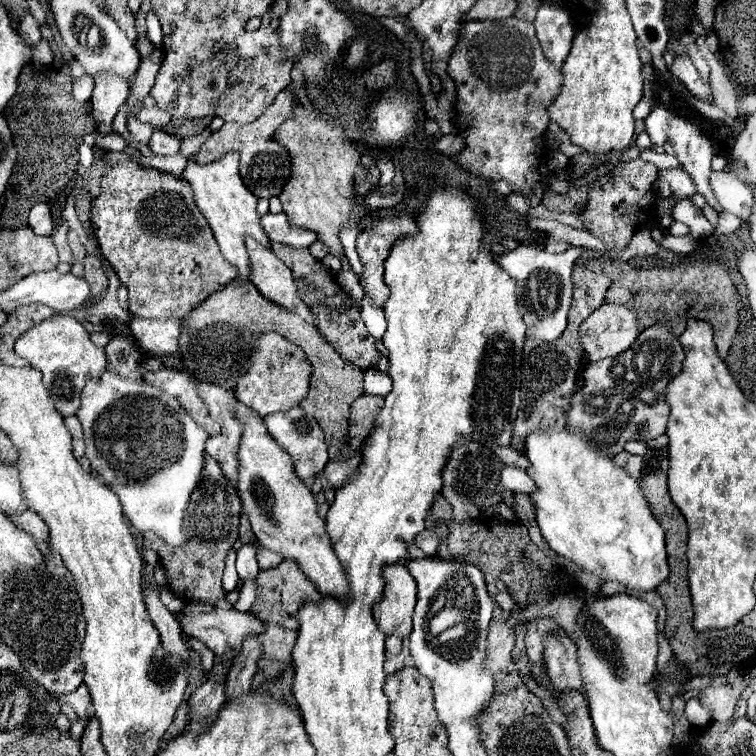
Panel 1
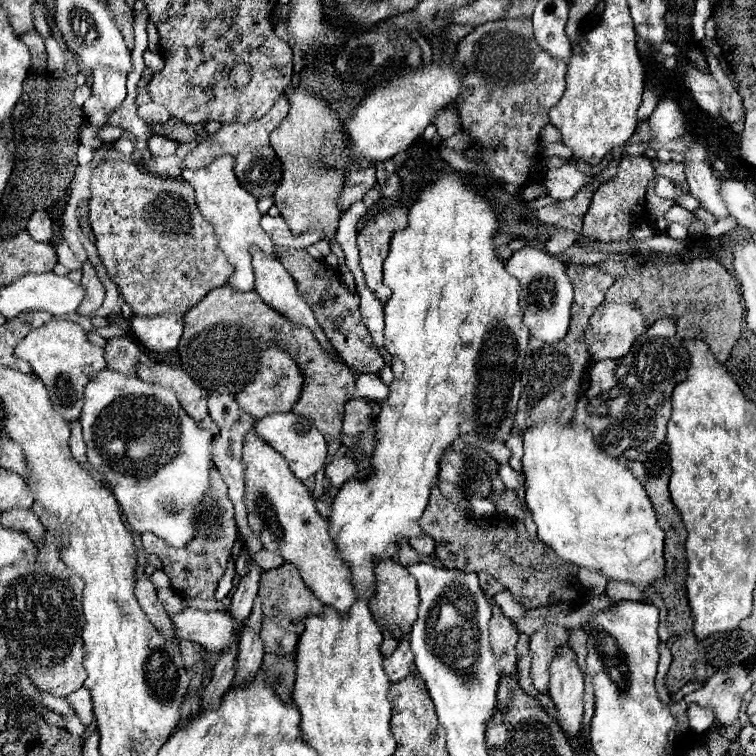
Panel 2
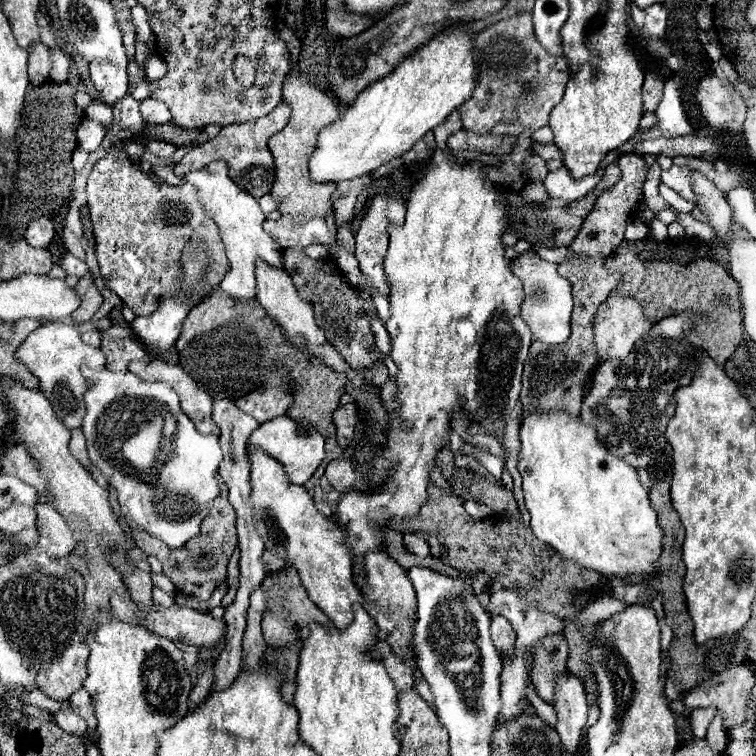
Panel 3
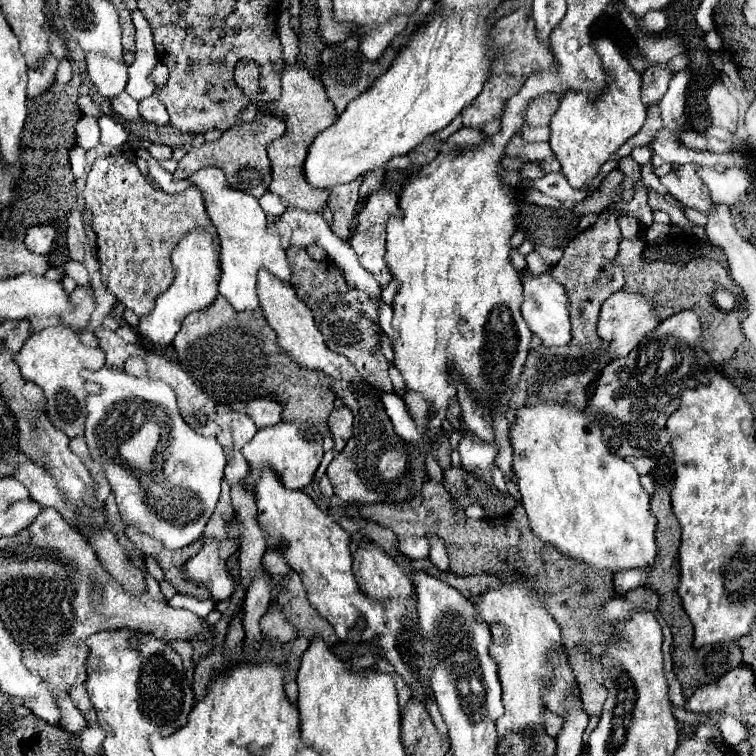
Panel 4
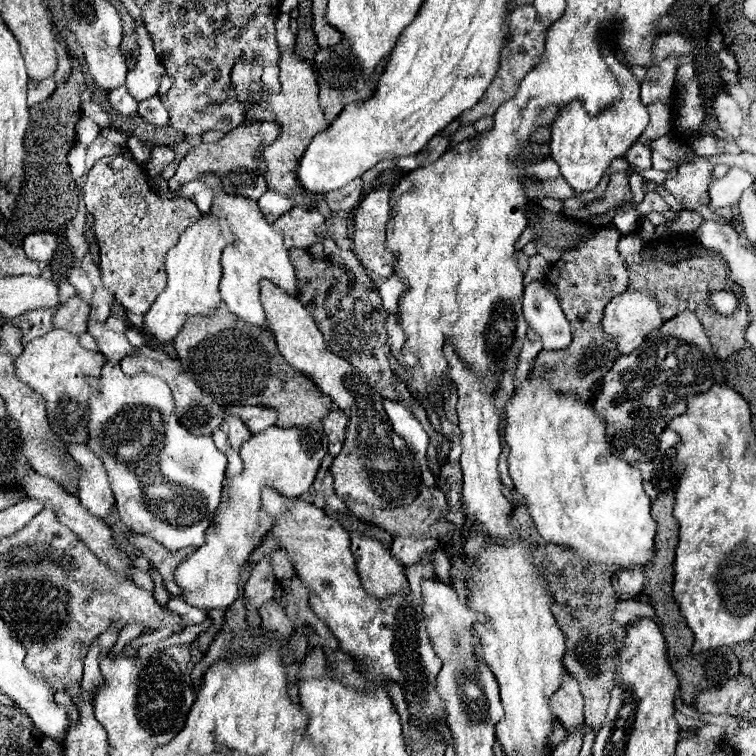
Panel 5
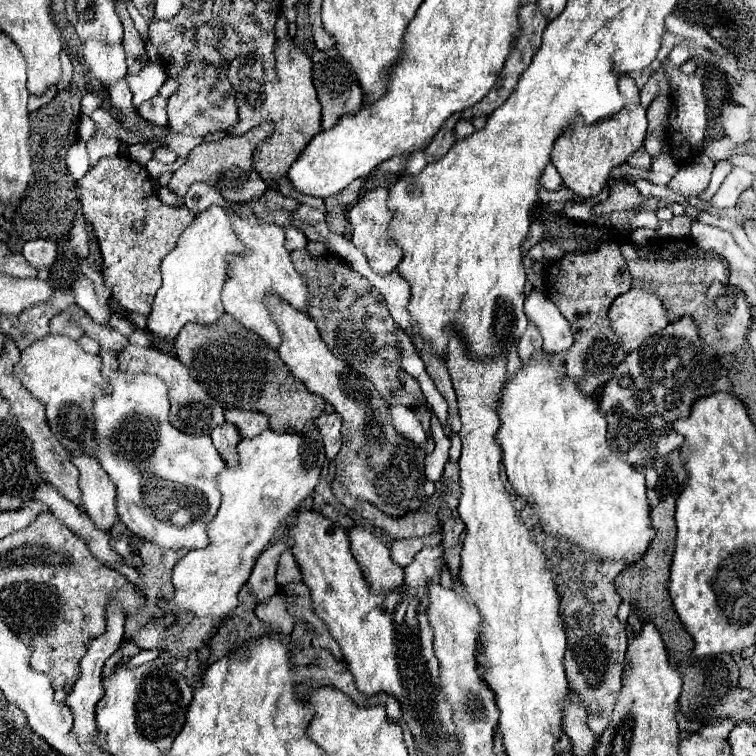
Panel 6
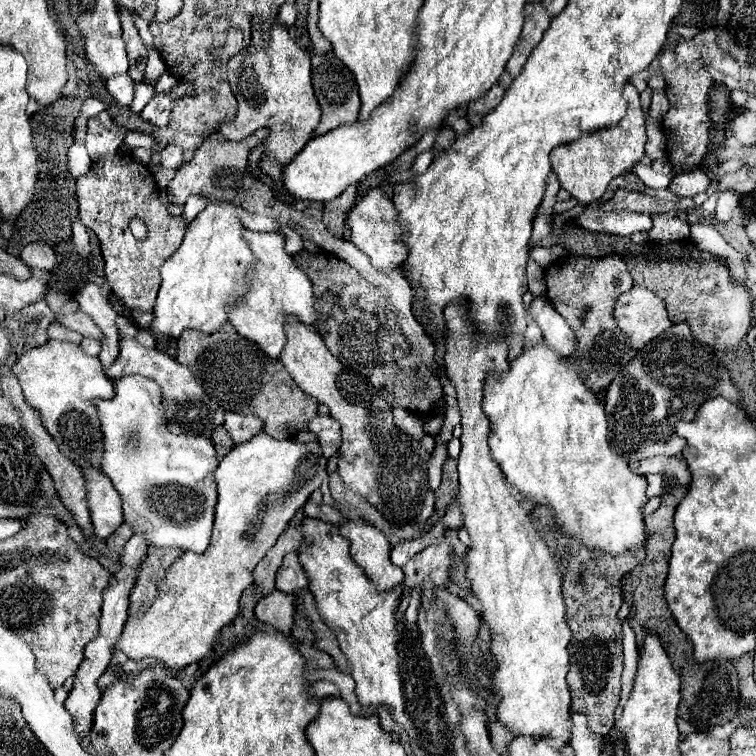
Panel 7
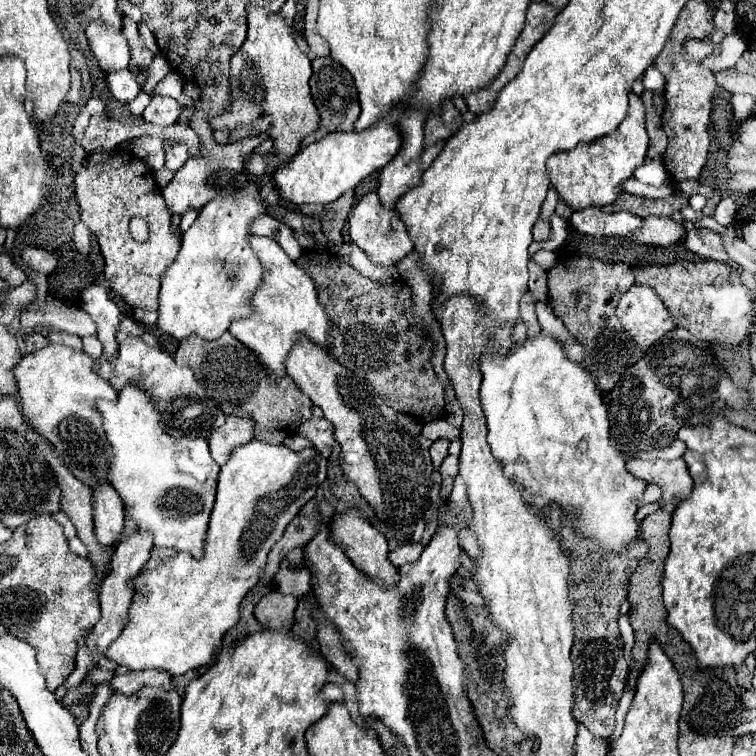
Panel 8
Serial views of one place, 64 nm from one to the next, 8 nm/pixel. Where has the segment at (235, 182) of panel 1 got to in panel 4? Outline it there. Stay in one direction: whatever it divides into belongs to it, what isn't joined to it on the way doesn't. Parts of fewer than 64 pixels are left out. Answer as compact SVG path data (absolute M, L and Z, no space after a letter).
M206 166L194 172L190 178L204 196L206 212L212 218L214 226L218 228L222 240L222 276L220 276L220 294L234 306L234 310L258 310L258 296L256 296L256 274L260 268L274 272L280 280L290 280L290 268L286 262L286 252L280 246L278 236L266 232L266 214L258 206L258 200L250 194L234 190L226 184L226 176L222 168Z

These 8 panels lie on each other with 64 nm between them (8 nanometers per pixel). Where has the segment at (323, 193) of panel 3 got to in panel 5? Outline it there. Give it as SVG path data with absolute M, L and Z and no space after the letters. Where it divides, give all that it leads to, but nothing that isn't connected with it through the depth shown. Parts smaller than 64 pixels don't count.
M282 52L280 56L280 84L282 90L278 94L268 92L262 82L260 82L260 66L236 66L232 68L232 84L238 92L238 100L242 100L248 118L246 124L254 122L254 120L270 120L282 126L280 136L276 138L274 144L270 144L268 148L264 148L262 152L262 160L266 164L266 180L268 180L268 188L284 194L292 200L292 204L296 208L314 208L314 196L304 190L304 186L298 182L294 168L298 166L300 158L304 156L304 150L308 148L308 144L312 142L312 138L322 132L324 128L328 128L328 122L324 118L324 108L318 102L318 82L316 76L310 68L310 64L306 64L300 56L290 54L290 52Z

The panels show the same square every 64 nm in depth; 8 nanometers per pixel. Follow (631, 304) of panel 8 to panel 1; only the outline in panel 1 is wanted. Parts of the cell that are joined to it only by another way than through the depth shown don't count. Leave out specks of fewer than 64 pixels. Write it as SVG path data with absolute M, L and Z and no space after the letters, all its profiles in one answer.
M602 304L580 324L580 344L586 362L618 356L630 348L638 336L636 316L618 304Z

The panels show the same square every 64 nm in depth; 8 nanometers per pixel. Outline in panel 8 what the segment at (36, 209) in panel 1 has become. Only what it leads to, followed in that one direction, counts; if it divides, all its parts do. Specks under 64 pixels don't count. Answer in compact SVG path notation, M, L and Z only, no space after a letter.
M28 246L22 252L22 260L28 268L32 268L36 272L44 272L44 274L50 274L58 264L58 260L50 252L46 252L42 248L36 248L36 246Z

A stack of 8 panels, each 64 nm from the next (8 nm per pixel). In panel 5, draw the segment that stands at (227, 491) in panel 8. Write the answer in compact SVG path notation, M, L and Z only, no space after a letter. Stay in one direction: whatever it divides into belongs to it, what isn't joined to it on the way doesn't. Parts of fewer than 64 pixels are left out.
M272 426L244 442L240 456L244 460L244 472L224 480L228 500L212 520L214 530L206 532L206 544L188 556L176 570L176 582L184 588L182 596L190 604L206 610L228 608L238 598L238 580L248 564L248 556L266 538L272 526L272 516L260 508L262 486L272 486L284 496L302 496L312 486L320 462L326 456L326 448L316 430Z

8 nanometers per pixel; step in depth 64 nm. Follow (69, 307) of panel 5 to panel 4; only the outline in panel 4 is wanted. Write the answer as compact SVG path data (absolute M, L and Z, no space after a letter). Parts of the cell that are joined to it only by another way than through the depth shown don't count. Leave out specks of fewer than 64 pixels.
M78 286L72 294L70 294L70 300L74 304L74 312L62 316L64 324L66 326L72 326L74 330L82 330L86 328L88 320L90 320L90 314L94 312L96 308L96 298L94 298L94 292L90 286Z

